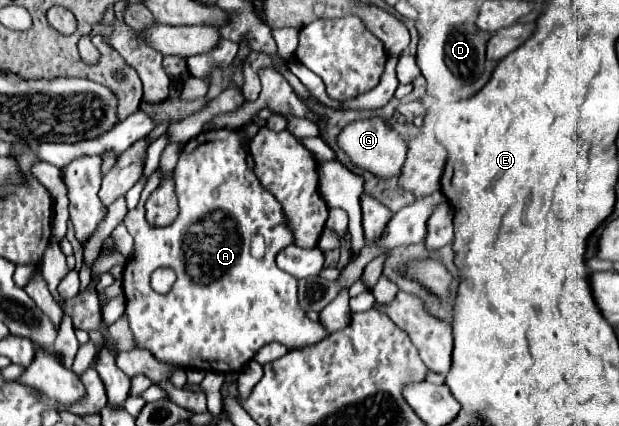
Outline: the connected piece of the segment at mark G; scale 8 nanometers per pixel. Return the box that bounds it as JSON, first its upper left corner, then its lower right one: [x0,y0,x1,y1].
[337,116,407,178]

